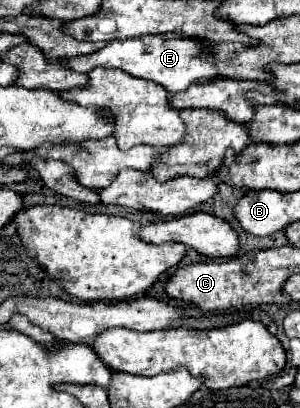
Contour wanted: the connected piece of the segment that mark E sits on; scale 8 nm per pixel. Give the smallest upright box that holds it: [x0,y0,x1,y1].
[63,33,219,93]

